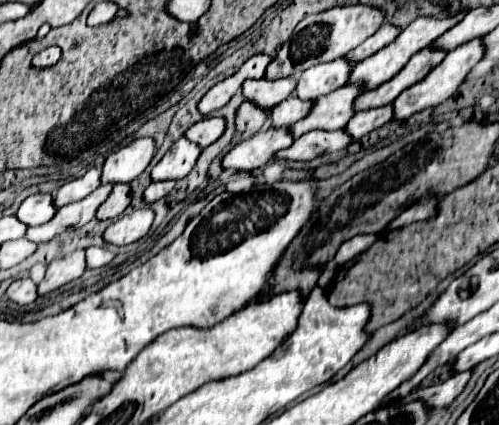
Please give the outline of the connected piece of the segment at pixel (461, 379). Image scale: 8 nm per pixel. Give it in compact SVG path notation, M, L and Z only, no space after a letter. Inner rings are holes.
M468 369L468 371L462 371L462 373L456 373L452 375L448 381L440 383L440 385L432 385L432 387L426 387L426 389L418 389L414 391L412 395L406 397L406 401L412 401L412 397L422 397L422 401L426 405L432 405L432 409L440 409L440 407L446 407L450 405L466 387L466 383L470 381L474 369Z

